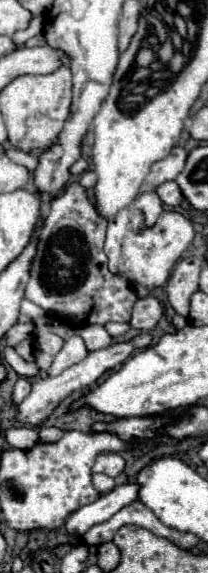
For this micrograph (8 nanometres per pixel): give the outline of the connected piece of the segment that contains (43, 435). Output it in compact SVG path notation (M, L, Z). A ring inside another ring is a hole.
M40 428L40 440L42 442L58 442L58 438L62 438L62 434L64 434L64 430L60 430L60 428Z

